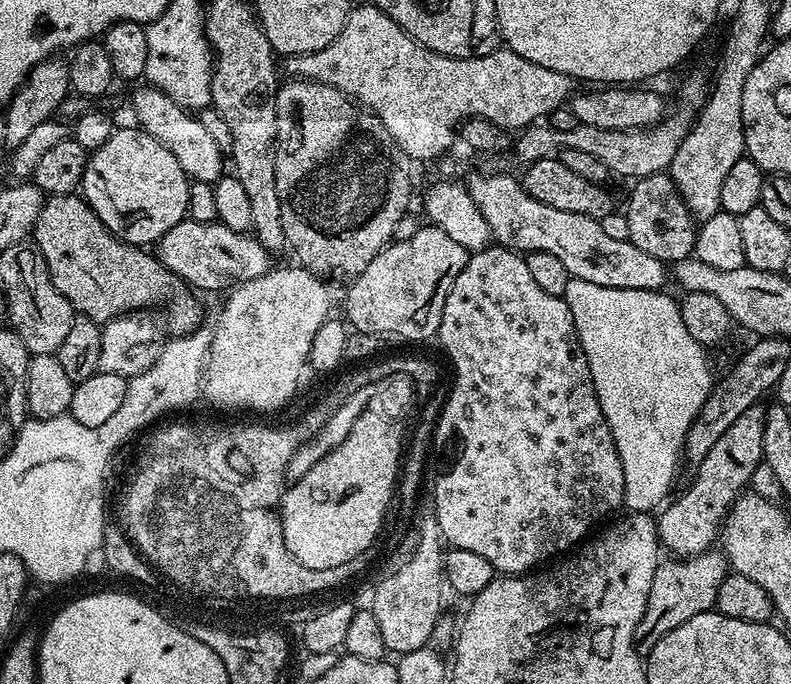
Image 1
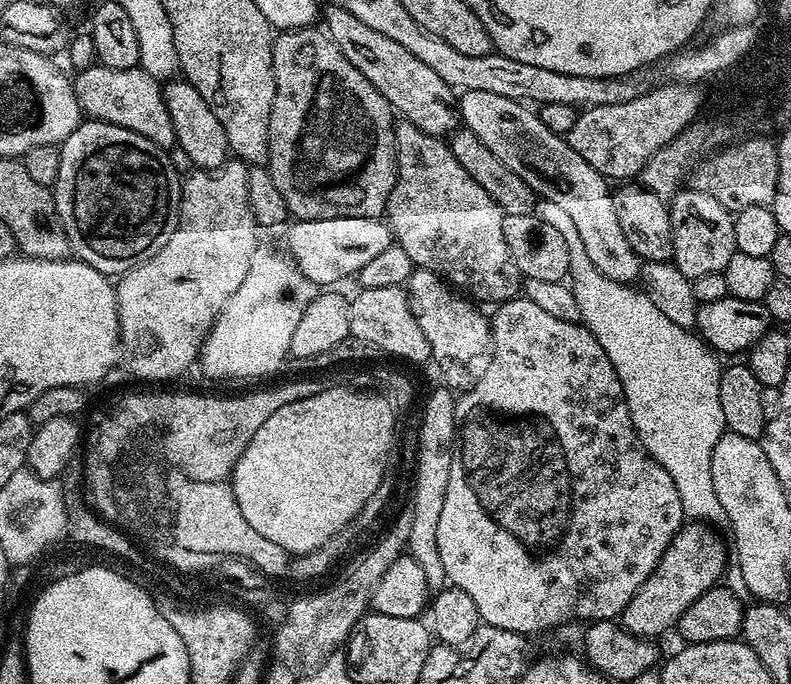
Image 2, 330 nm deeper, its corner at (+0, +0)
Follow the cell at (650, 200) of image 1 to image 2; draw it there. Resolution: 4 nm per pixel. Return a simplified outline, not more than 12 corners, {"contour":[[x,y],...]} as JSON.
{"contour":[[691,186],[671,197],[671,263],[691,281],[737,252],[733,213]]}

